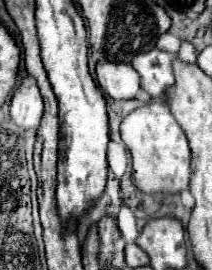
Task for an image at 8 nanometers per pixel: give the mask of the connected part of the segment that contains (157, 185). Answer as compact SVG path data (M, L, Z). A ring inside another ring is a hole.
M149 103L147 107L135 109L133 113L129 113L123 123L121 123L121 139L125 143L125 147L129 149L131 157L133 157L133 169L131 169L131 177L133 177L133 185L147 195L155 195L155 193L181 193L189 187L189 177L191 177L191 151L189 151L189 143L187 137L183 133L183 129L177 125L175 117L171 115L169 107L165 103Z

